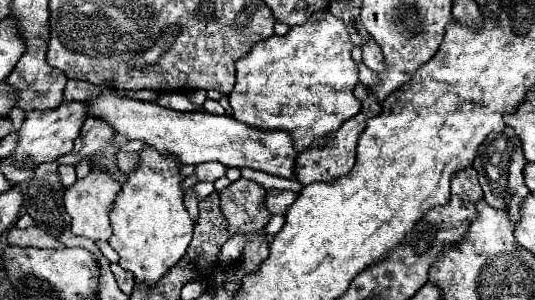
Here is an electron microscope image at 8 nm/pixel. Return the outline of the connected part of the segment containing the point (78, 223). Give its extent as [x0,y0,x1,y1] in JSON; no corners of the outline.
[63,170,121,240]

